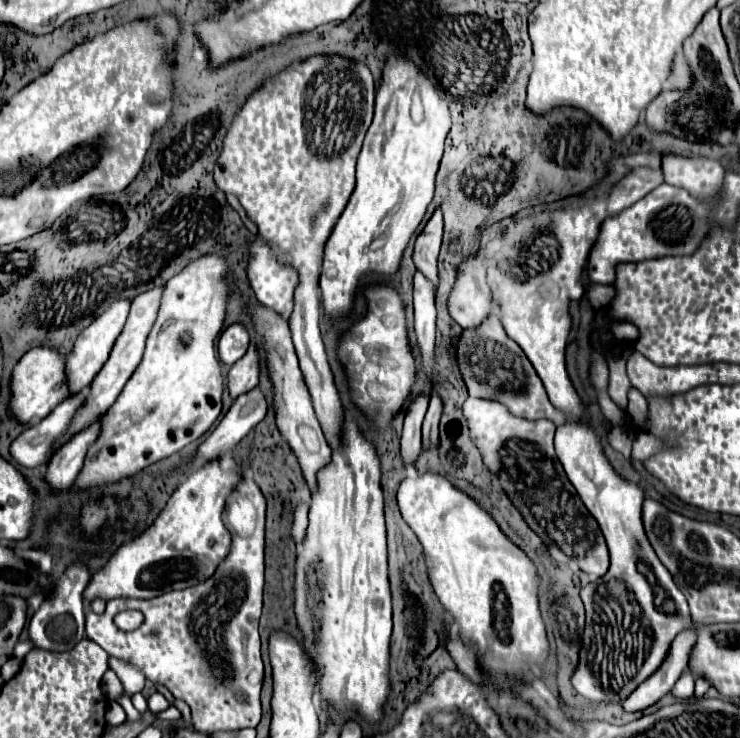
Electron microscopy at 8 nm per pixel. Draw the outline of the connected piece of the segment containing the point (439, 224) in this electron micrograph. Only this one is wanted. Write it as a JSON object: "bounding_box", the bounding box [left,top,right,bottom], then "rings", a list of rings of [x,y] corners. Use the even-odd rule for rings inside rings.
{"bounding_box":[412,208,444,284],"rings":[[[436,208],[430,220],[426,222],[424,230],[416,238],[414,244],[414,254],[412,260],[416,268],[430,278],[434,284],[438,284],[438,252],[440,252],[440,242],[442,242],[442,232],[444,232],[444,222],[442,222],[442,210]]]}

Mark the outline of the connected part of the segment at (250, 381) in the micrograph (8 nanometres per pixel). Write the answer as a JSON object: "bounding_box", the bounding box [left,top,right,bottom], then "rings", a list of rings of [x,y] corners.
{"bounding_box":[228,346,260,400],"rings":[[[250,346],[248,352],[228,372],[230,398],[236,400],[240,394],[250,392],[258,384],[258,376],[260,376],[258,350],[256,350],[256,346]]]}

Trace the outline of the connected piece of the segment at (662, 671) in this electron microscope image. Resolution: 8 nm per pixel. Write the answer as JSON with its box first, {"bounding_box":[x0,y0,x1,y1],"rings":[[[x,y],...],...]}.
{"bounding_box":[622,630,694,712],"rings":[[[686,630],[676,636],[670,648],[670,656],[664,660],[664,664],[650,676],[650,680],[642,682],[622,704],[626,712],[638,712],[646,710],[648,706],[656,704],[662,696],[666,696],[676,680],[686,670],[690,648],[694,646],[694,632]]]}

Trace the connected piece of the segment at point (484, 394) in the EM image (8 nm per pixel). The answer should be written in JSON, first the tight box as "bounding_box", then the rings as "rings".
{"bounding_box":[456,312,566,426],"rings":[[[490,312],[490,316],[478,328],[462,330],[462,334],[456,340],[456,362],[468,396],[500,402],[508,408],[510,414],[522,416],[526,420],[548,418],[556,426],[562,426],[566,422],[566,414],[558,412],[558,408],[550,404],[542,380],[538,378],[530,360],[524,356],[522,348],[514,340],[510,340],[502,330],[496,312]]]}

